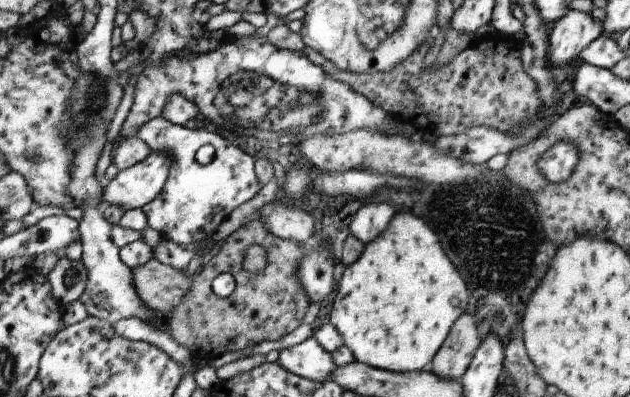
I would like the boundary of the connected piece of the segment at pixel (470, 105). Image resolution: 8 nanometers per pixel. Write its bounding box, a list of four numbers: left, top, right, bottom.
[302,30,543,135]

